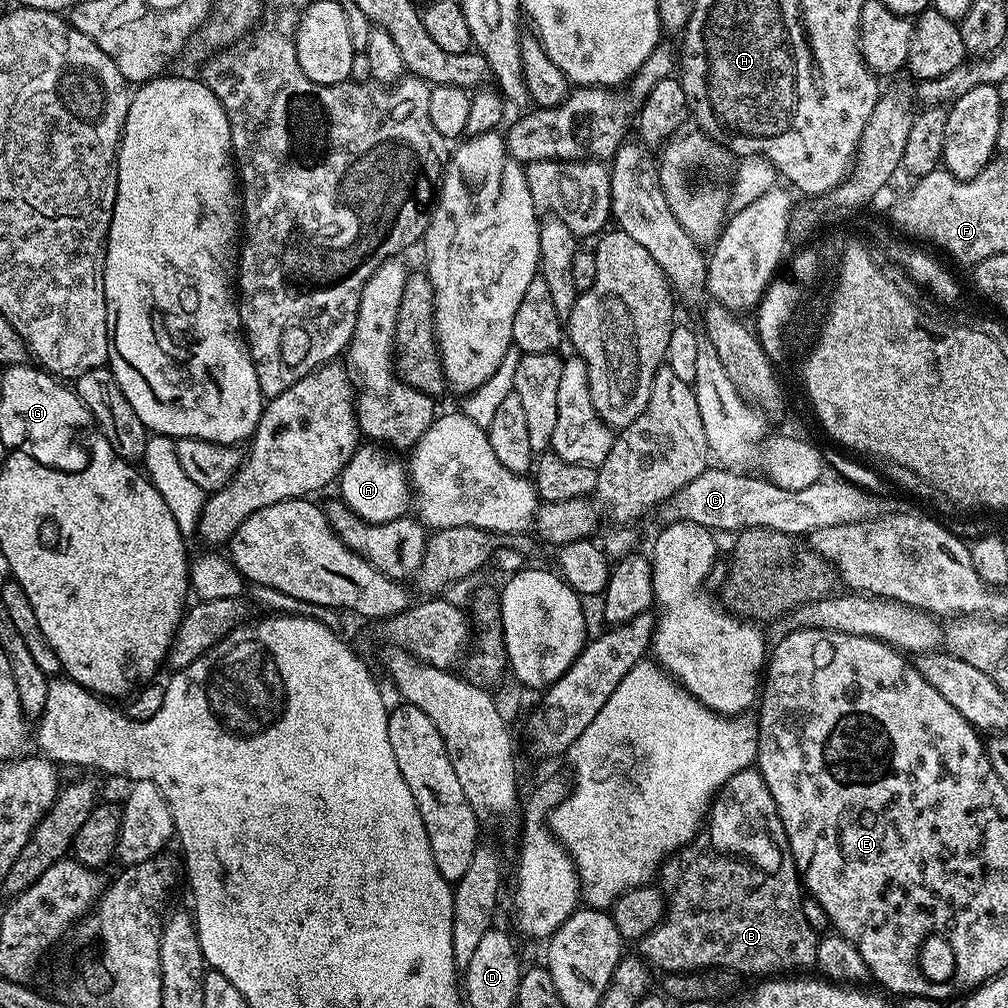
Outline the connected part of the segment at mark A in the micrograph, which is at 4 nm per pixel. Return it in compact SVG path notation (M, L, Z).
M364 442L352 453L340 471L339 499L344 501L352 512L358 514L369 524L397 520L410 508L410 481L405 461L399 460L395 451L375 442Z

